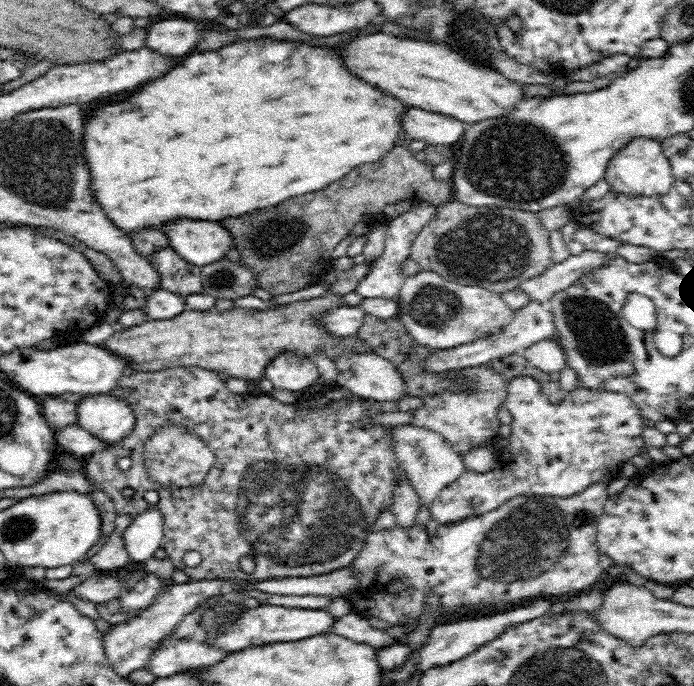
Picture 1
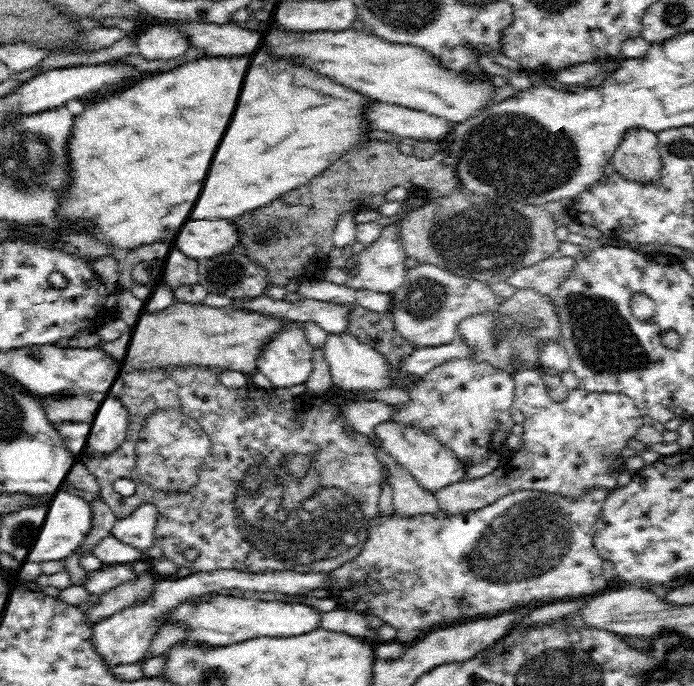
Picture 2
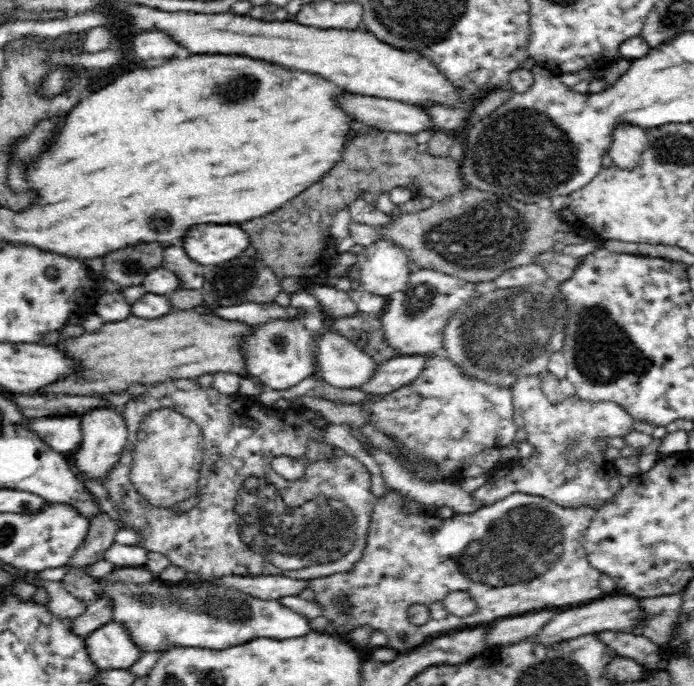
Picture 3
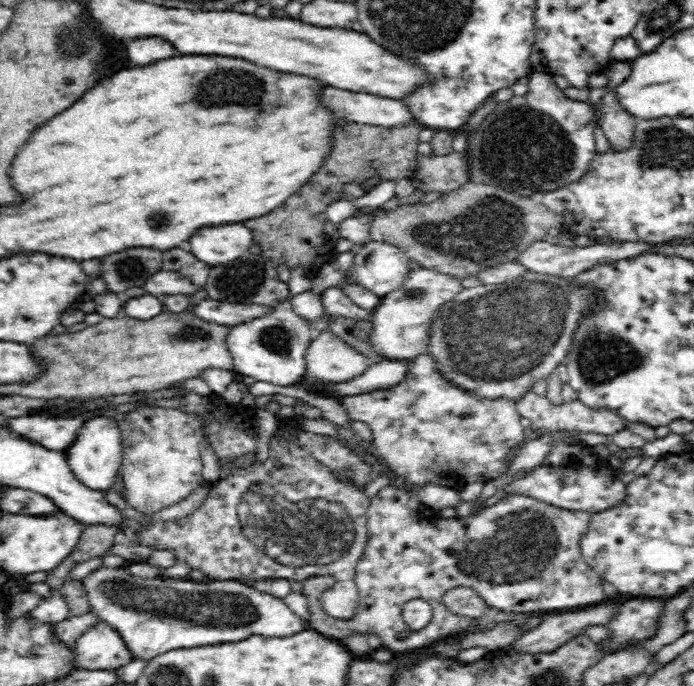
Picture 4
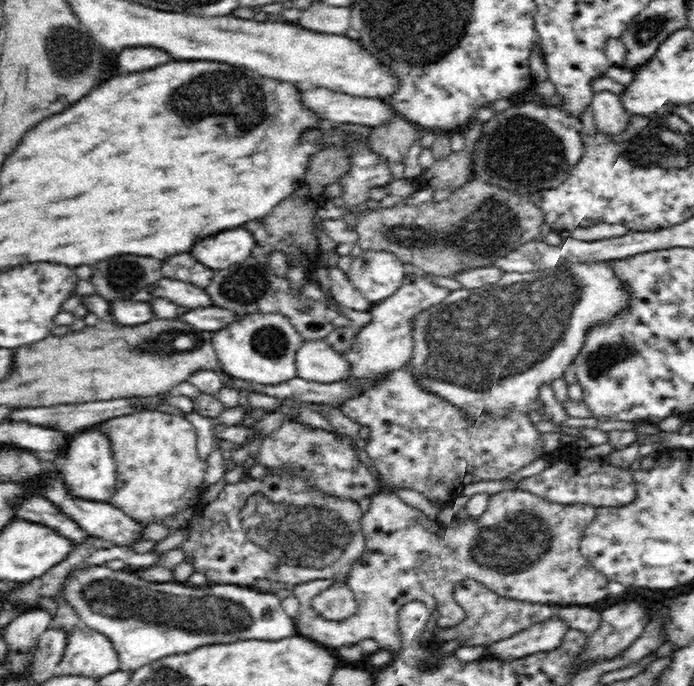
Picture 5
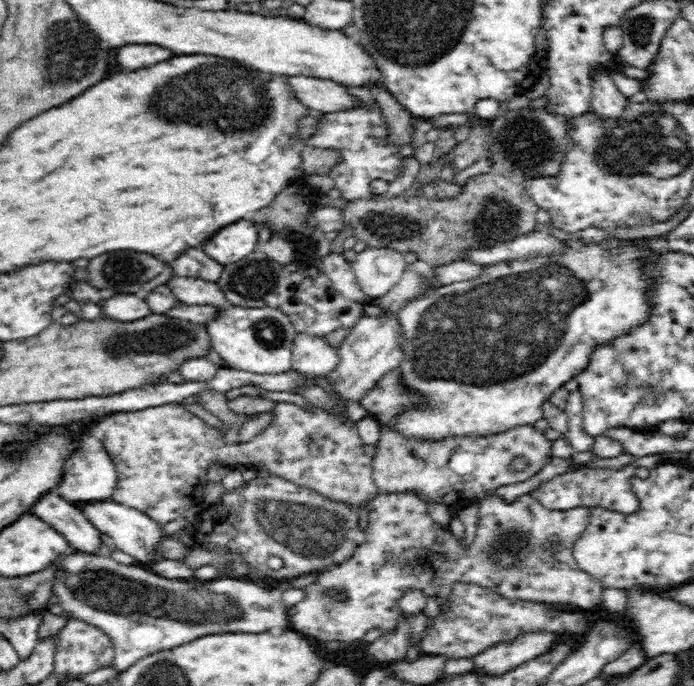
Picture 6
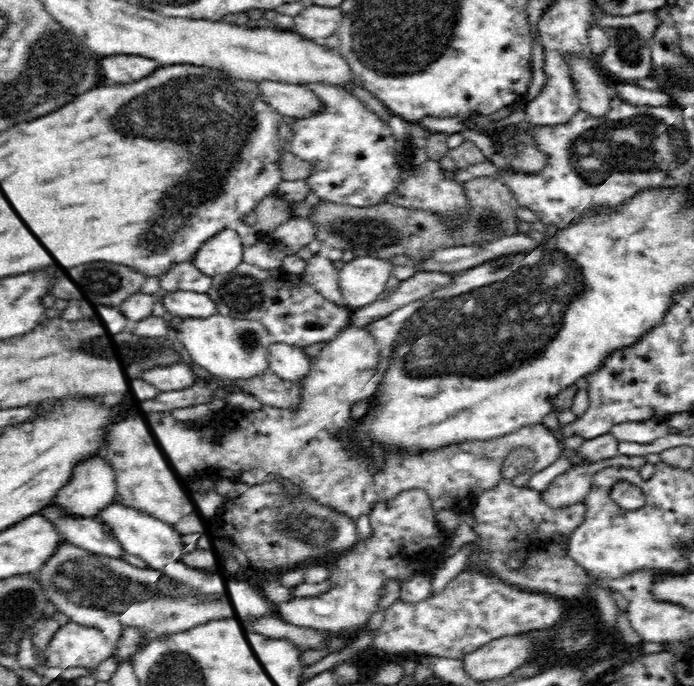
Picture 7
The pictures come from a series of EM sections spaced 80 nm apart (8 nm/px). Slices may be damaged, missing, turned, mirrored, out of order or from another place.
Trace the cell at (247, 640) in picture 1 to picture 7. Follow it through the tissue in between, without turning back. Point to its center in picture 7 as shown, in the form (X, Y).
(161, 597)

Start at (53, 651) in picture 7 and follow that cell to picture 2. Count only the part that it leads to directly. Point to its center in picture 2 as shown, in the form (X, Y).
(122, 639)

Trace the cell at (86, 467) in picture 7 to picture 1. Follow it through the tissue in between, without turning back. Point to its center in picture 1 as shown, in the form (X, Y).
(106, 416)

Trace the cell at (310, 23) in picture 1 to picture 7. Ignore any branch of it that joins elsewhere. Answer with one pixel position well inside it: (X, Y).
(311, 22)

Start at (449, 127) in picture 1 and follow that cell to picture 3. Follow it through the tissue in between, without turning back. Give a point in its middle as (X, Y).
(385, 115)

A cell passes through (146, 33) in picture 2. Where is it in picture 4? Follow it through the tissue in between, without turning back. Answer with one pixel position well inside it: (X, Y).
(149, 50)

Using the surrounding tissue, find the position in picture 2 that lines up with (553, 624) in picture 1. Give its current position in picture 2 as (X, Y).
(557, 621)

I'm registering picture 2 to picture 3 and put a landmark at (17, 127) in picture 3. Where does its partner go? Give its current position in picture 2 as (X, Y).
(14, 131)

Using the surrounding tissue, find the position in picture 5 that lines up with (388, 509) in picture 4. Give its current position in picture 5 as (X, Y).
(385, 515)

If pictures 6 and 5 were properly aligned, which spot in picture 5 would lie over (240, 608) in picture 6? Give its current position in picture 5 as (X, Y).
(237, 614)

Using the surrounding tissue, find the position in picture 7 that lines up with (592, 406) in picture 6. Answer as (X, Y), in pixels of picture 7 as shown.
(596, 402)

